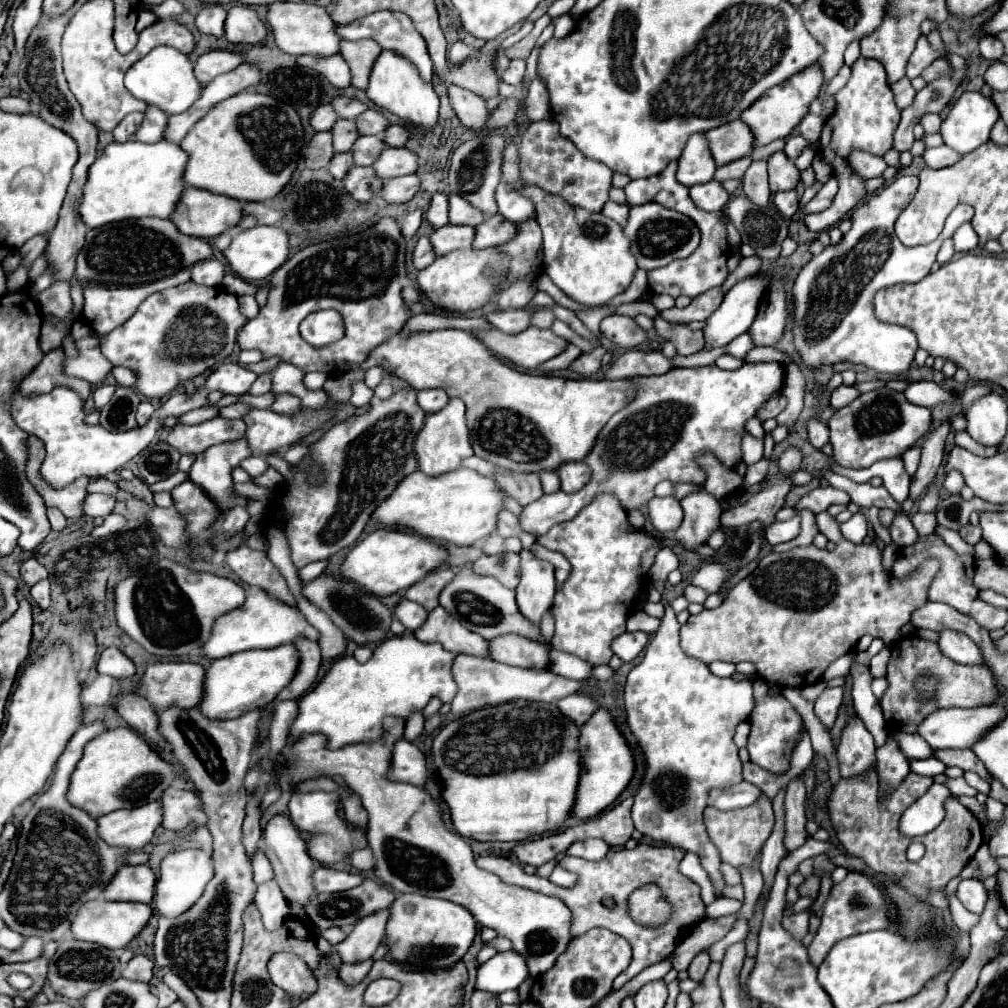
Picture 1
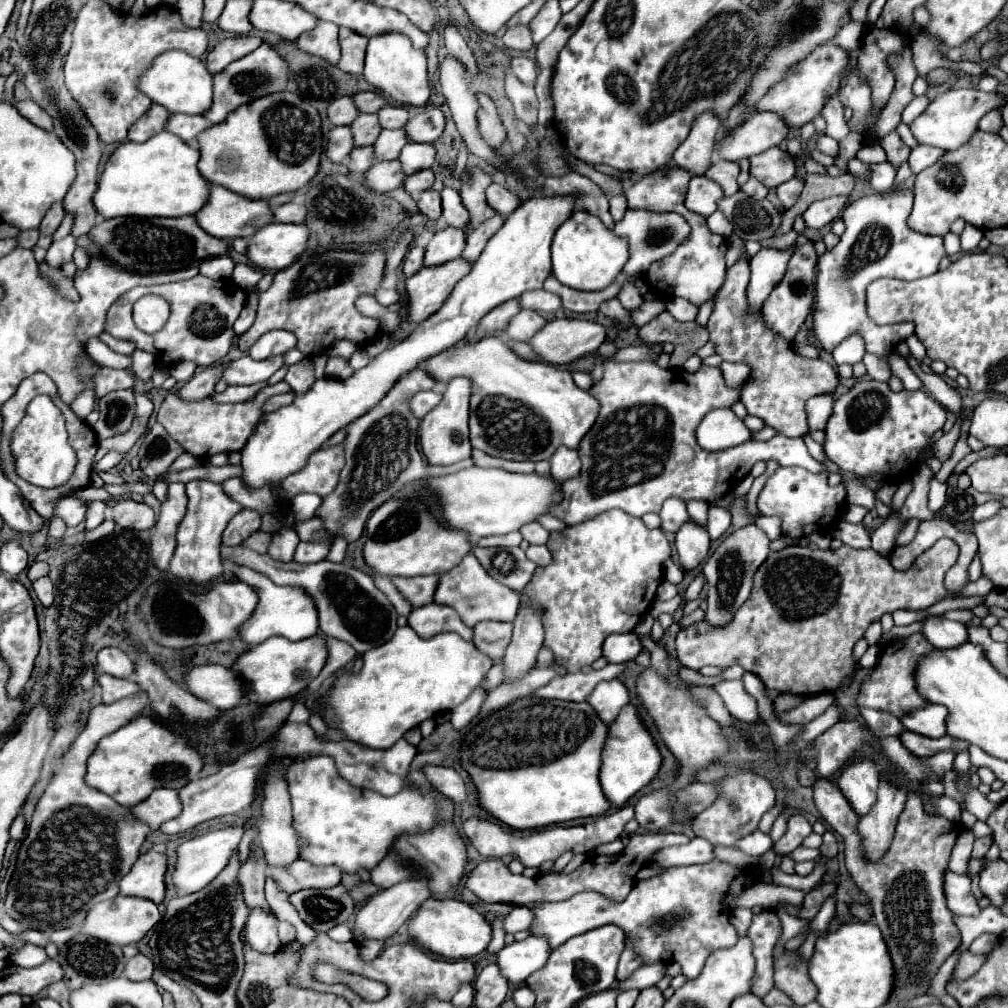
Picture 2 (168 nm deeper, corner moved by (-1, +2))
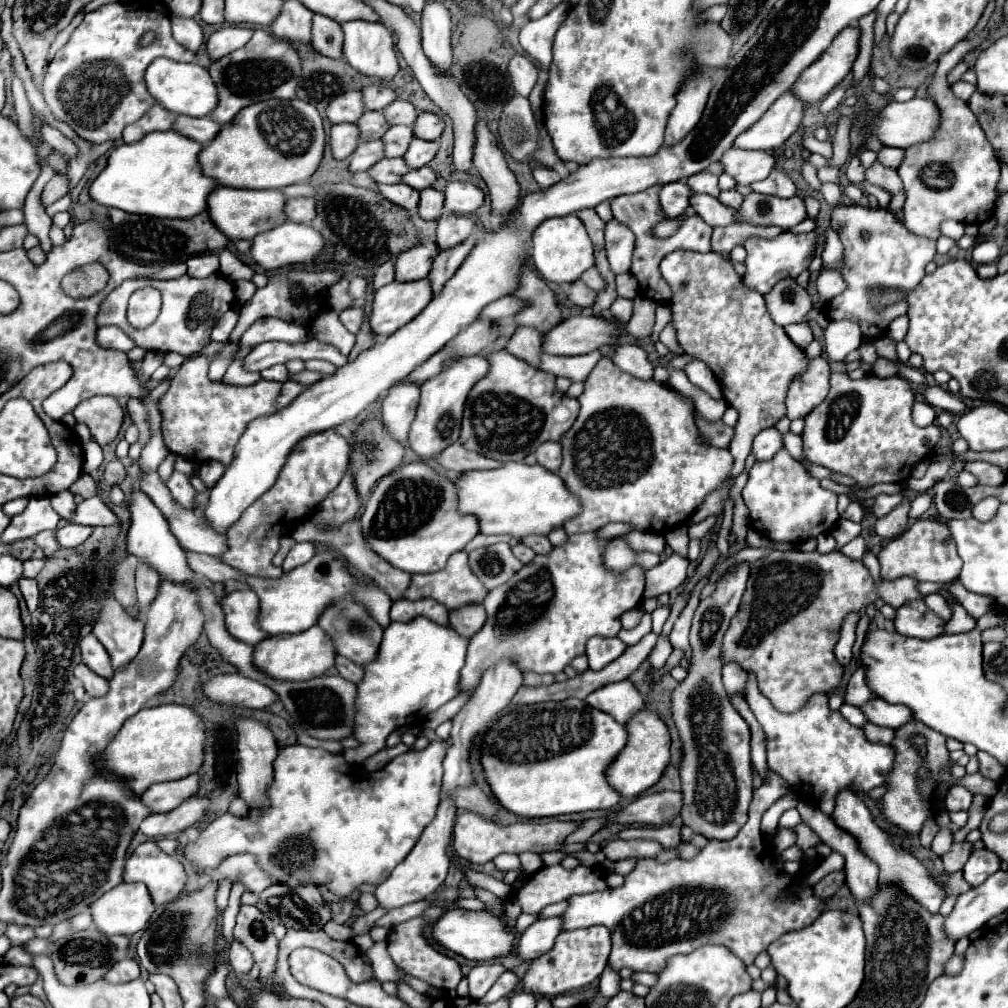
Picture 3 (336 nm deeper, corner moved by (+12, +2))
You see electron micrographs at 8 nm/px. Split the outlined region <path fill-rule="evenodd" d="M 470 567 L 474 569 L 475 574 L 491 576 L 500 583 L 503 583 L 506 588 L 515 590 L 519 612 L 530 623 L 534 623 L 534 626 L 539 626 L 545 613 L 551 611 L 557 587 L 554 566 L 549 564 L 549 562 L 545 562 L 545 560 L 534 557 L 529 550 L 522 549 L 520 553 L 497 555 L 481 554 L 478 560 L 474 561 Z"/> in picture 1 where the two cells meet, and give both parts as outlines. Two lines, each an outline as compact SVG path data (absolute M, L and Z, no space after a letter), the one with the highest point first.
M522 549L521 576L515 588L518 610L534 626L541 624L542 617L551 611L556 594L554 566L534 557L529 550Z
M519 553L481 554L470 567L474 569L475 574L491 576L512 590L515 590L520 583L521 557Z

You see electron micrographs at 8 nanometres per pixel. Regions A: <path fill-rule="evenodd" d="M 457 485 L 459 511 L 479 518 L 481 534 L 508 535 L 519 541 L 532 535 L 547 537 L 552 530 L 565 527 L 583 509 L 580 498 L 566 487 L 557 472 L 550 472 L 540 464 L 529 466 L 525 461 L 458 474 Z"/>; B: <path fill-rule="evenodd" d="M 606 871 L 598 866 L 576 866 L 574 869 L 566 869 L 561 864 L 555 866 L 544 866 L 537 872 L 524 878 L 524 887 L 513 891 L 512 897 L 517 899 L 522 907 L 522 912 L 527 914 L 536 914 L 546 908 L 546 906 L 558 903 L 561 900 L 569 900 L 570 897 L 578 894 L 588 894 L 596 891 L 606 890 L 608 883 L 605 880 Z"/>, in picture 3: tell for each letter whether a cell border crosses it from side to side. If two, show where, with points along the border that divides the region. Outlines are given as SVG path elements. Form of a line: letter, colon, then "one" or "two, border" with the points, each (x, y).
A: one
B: one

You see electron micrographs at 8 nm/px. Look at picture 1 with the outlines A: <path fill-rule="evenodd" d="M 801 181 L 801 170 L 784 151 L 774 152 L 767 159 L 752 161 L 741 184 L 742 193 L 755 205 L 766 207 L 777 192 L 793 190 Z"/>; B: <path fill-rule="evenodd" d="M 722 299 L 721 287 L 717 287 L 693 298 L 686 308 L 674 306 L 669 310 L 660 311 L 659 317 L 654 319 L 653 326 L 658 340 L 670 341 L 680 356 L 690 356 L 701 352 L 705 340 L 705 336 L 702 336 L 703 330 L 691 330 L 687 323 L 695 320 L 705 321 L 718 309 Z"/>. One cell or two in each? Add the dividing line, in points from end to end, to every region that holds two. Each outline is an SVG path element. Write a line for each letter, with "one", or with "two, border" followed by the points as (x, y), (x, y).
A: two, border (766, 159), (768, 187), (772, 194)
B: two, border (658, 317), (671, 322), (686, 323)

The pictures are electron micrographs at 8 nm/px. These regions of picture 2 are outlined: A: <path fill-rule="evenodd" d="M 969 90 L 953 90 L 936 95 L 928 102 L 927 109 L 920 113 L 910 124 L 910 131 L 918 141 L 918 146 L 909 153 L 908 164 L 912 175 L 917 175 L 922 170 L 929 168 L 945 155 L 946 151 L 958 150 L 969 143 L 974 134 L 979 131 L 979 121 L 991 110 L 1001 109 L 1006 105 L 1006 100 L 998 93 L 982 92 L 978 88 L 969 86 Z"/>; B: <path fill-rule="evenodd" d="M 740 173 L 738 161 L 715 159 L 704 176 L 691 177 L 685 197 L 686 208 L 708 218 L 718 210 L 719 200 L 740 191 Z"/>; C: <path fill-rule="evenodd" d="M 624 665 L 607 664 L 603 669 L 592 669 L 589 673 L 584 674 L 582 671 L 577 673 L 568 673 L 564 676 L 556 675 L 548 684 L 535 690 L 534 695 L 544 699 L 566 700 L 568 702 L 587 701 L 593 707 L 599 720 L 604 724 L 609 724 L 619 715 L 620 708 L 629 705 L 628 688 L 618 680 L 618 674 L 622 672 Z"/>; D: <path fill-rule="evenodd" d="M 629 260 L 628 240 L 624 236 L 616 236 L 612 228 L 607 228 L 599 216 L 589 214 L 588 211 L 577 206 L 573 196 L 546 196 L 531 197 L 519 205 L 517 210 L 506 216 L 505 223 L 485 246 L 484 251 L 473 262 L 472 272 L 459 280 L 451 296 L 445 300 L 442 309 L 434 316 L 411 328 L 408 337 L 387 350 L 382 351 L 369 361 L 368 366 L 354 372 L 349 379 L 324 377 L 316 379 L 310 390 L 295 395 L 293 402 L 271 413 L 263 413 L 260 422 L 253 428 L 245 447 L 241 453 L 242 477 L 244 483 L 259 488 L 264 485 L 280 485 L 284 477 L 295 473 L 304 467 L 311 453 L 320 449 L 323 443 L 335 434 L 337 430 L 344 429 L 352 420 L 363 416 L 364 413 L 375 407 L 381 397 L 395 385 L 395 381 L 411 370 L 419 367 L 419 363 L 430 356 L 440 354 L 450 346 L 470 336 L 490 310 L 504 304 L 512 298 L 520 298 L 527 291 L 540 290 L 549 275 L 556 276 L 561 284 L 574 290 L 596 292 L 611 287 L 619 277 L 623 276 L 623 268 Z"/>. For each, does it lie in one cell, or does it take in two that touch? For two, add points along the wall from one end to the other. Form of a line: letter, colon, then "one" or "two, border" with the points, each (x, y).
A: two, border (918, 145), (935, 145), (945, 151)
B: two, border (704, 175), (713, 179), (720, 186), (724, 195)
C: two, border (617, 679), (602, 680), (588, 694), (586, 700)
D: two, border (576, 205), (552, 238), (550, 244), (552, 274)

